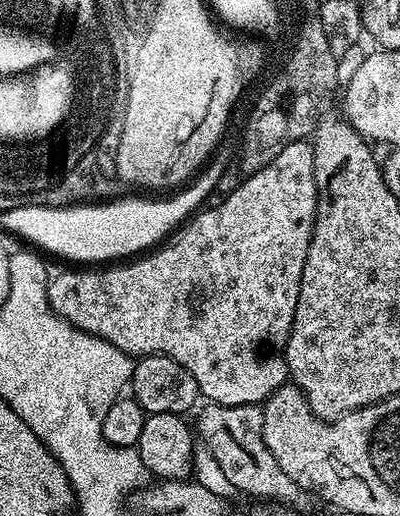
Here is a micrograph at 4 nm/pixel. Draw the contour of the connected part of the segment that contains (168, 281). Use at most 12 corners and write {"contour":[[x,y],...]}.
{"contour":[[315,148],[49,305],[204,400],[262,404],[313,237]]}

